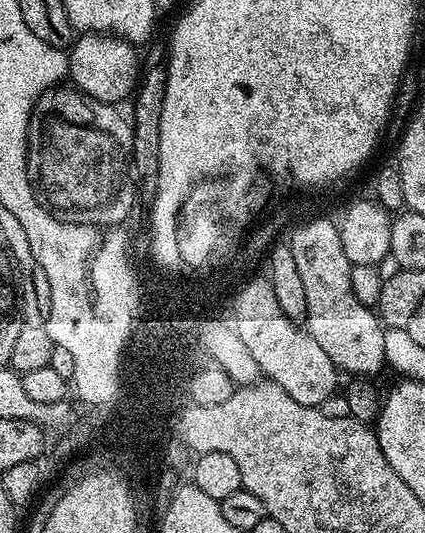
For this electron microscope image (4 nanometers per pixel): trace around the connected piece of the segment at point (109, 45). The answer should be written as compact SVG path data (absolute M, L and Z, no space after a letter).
M84 33L74 38L69 49L69 77L74 88L91 97L94 101L103 101L107 105L118 106L132 96L141 77L141 57L136 46L121 37L112 37L105 33Z

